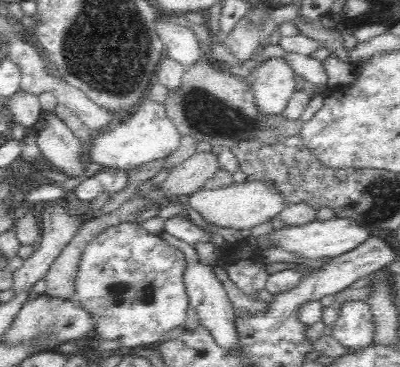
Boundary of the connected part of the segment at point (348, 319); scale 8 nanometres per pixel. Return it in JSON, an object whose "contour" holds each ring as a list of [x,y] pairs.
{"contour":[[[347,302],[334,323],[332,338],[348,350],[373,344],[375,324],[368,303]]]}

